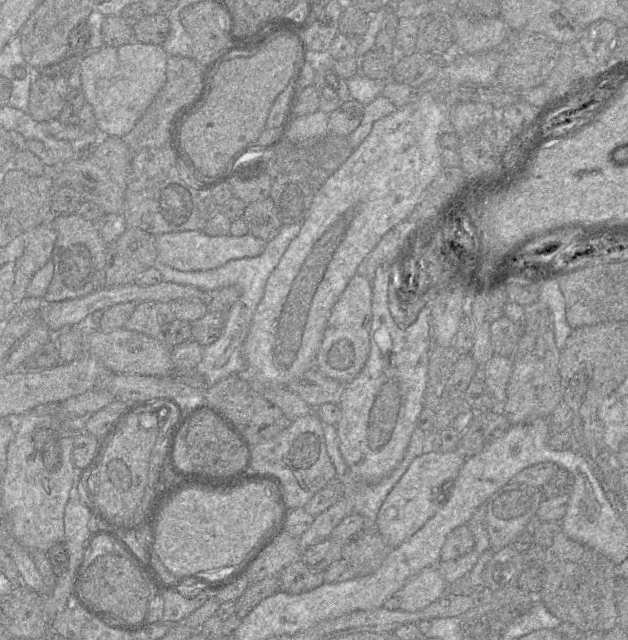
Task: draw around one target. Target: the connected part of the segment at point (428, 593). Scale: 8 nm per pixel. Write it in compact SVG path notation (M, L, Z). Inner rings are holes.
M429 566L409 579L397 592L399 610L420 611L437 601L448 591L448 584L437 566Z

